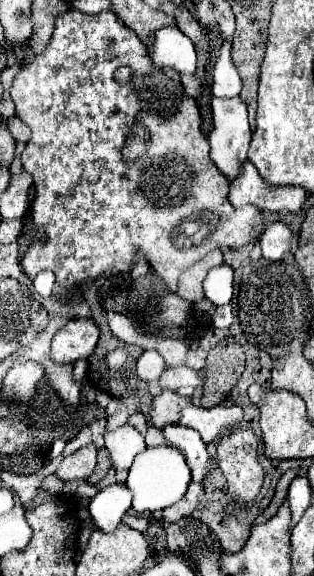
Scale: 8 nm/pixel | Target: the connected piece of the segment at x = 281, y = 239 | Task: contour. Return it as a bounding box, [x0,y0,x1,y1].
[260,221,294,261]

